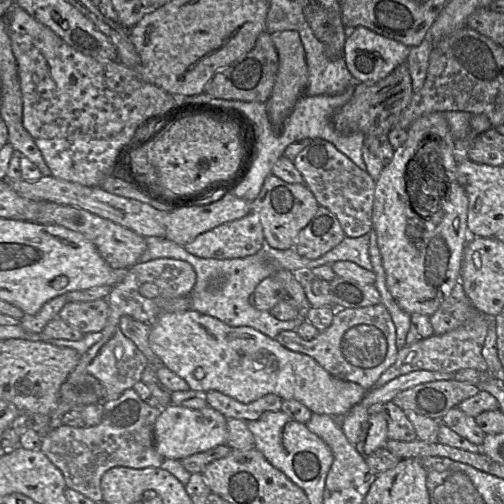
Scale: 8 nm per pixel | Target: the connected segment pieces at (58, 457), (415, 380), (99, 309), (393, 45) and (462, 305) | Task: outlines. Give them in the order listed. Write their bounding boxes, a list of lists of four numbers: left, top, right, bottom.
[[41,388,165,502],[361,371,454,408],[58,299,108,335],[343,27,410,83],[429,282,481,335]]

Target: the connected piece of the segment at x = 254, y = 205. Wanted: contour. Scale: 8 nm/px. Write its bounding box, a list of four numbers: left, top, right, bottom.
[250,174,319,250]

